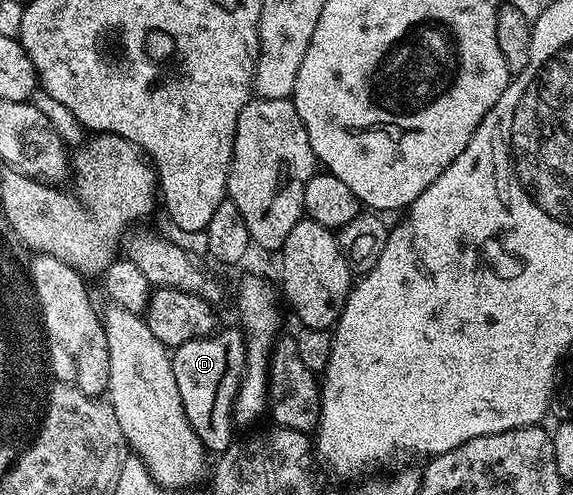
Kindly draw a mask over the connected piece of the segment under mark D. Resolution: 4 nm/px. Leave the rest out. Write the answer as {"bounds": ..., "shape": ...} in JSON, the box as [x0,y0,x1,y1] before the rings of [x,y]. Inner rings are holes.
{"bounds":[172,329,246,451],"shape":[[[217,329],[207,338],[190,340],[175,347],[172,354],[174,384],[178,384],[178,396],[190,428],[198,436],[205,451],[224,451],[234,441],[232,409],[240,380],[244,377],[246,361],[246,339],[239,329]]]}

